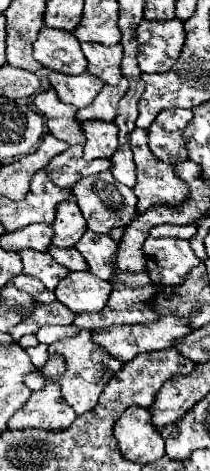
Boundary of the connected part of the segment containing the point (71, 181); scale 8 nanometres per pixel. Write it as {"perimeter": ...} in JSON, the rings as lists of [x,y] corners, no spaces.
{"perimeter":[[[75,145],[75,147],[69,147],[65,153],[57,155],[45,167],[45,171],[49,173],[49,179],[55,185],[59,185],[61,189],[71,189],[71,185],[75,185],[79,179],[101,173],[101,171],[105,171],[109,167],[111,167],[111,163],[105,161],[105,159],[95,159],[95,161],[87,163],[83,159],[83,147]]]}

